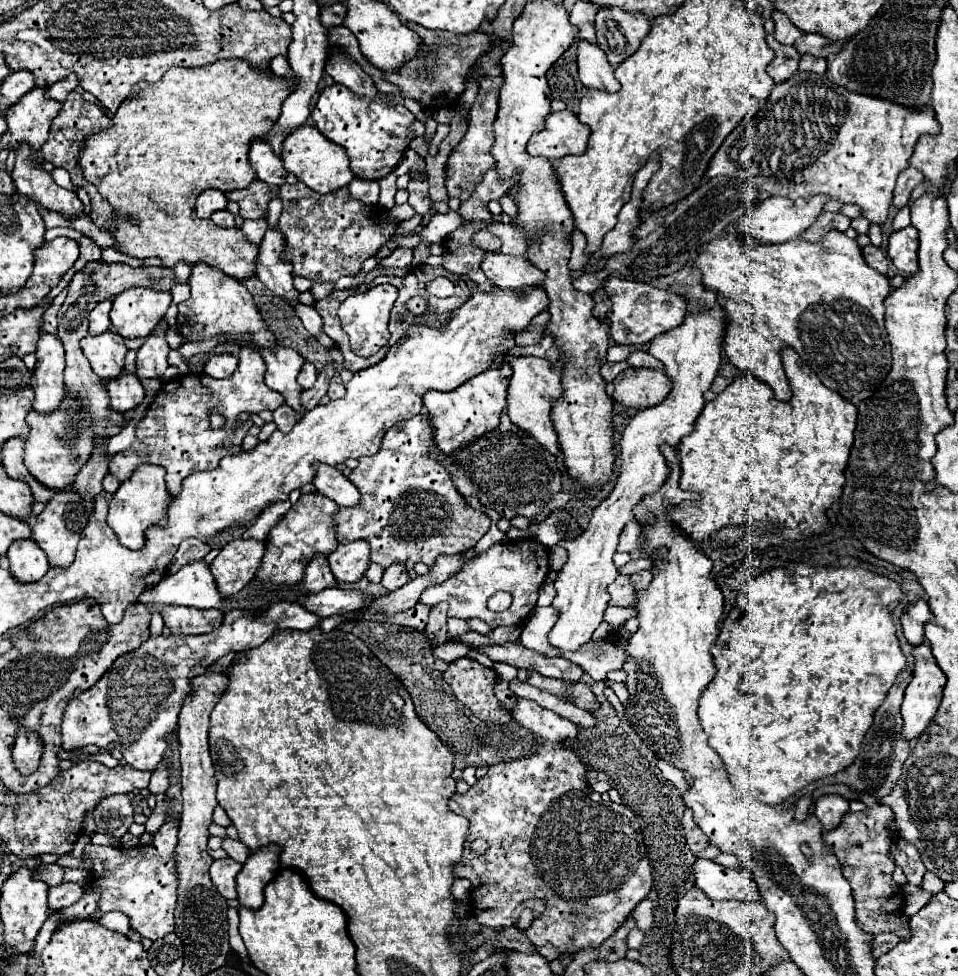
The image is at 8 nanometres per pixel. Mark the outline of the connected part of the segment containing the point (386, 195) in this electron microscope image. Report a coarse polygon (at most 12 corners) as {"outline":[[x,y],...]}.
{"outline":[[396,175],[380,179],[380,205],[394,207]]}

